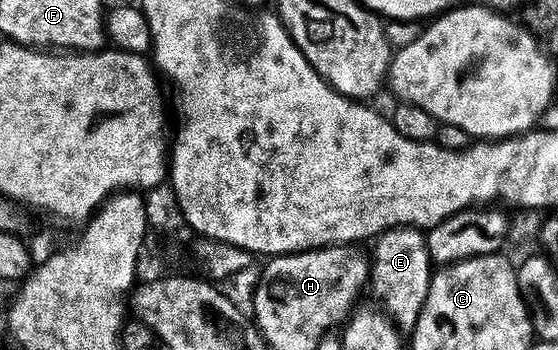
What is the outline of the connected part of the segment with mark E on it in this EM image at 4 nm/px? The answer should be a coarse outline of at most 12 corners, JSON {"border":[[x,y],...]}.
{"border":[[419,228],[370,248],[370,292],[401,333],[422,314],[434,265]]}

